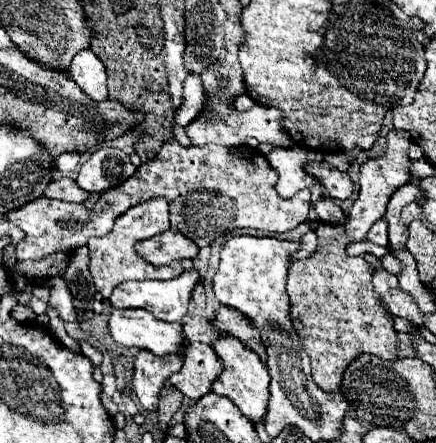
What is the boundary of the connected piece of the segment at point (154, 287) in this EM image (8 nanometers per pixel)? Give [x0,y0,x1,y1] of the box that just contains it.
[110,269,200,321]

